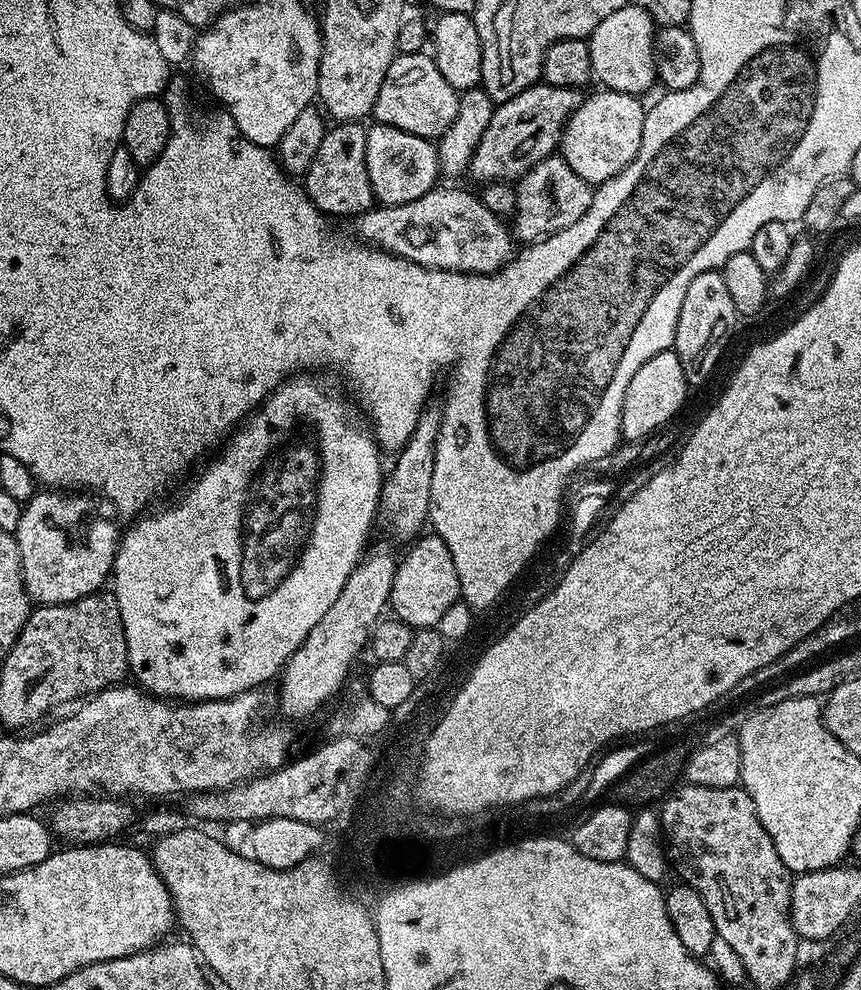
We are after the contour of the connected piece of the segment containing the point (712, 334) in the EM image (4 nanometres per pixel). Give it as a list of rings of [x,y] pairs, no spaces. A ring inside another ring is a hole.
[[[723,271],[698,274],[686,289],[672,342],[672,348],[682,362],[682,370],[689,385],[696,386],[707,382],[708,375],[715,370],[716,363],[728,344],[728,335],[731,334],[736,320],[738,321],[738,313],[730,298],[730,289],[726,286]]]

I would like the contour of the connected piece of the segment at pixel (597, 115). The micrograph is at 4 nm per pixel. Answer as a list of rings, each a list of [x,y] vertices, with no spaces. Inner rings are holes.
[[[599,90],[593,96],[585,95],[580,101],[580,105],[572,112],[572,116],[564,124],[564,132],[560,135],[560,142],[558,145],[559,155],[564,157],[566,166],[570,166],[570,170],[574,170],[574,174],[578,174],[578,178],[582,178],[587,184],[599,186],[605,184],[610,178],[614,178],[614,174],[618,174],[626,166],[630,166],[630,162],[634,162],[634,158],[640,149],[642,142],[642,126],[644,125],[644,114],[646,111],[645,105],[640,105],[641,102],[637,97],[626,94],[625,92],[610,92],[607,90]]]

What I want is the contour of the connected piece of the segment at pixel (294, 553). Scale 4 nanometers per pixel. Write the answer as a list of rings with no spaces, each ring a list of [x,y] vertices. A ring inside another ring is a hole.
[[[293,374],[287,380],[268,393],[268,396],[260,403],[260,407],[254,412],[248,413],[246,419],[227,437],[226,443],[219,449],[220,457],[217,460],[209,459],[204,469],[196,476],[196,481],[185,490],[184,496],[180,496],[165,512],[152,512],[141,515],[139,518],[133,519],[132,524],[128,528],[128,533],[121,535],[118,540],[119,547],[116,549],[116,561],[112,563],[112,571],[110,573],[110,591],[116,597],[118,602],[118,610],[122,618],[122,626],[124,627],[124,637],[126,638],[126,650],[128,651],[128,670],[134,677],[135,683],[144,691],[152,693],[153,696],[167,698],[172,702],[199,702],[201,700],[230,700],[233,696],[259,689],[259,684],[264,684],[267,680],[275,681],[281,675],[282,669],[287,664],[288,659],[294,654],[294,650],[298,650],[298,646],[302,646],[302,642],[306,638],[306,634],[310,634],[310,630],[314,630],[314,626],[318,626],[322,614],[326,614],[326,610],[330,610],[330,606],[334,606],[334,601],[338,599],[338,594],[342,594],[342,586],[346,586],[346,578],[350,578],[350,574],[355,570],[357,564],[360,563],[365,555],[366,546],[364,543],[368,540],[368,531],[375,525],[378,520],[378,509],[380,507],[380,486],[382,483],[382,468],[380,472],[380,456],[381,449],[378,447],[371,431],[356,428],[356,416],[352,413],[352,408],[335,392],[332,388],[320,384],[320,380],[316,374]]]

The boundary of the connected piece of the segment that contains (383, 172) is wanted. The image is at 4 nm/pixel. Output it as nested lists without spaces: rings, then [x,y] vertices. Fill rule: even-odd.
[[[373,123],[371,127],[366,131],[366,174],[370,178],[372,195],[381,205],[414,202],[414,198],[422,198],[422,194],[437,187],[439,180],[436,179],[441,179],[442,176],[440,154],[432,140],[422,138],[418,134],[406,134],[406,130],[398,130],[385,124]]]

